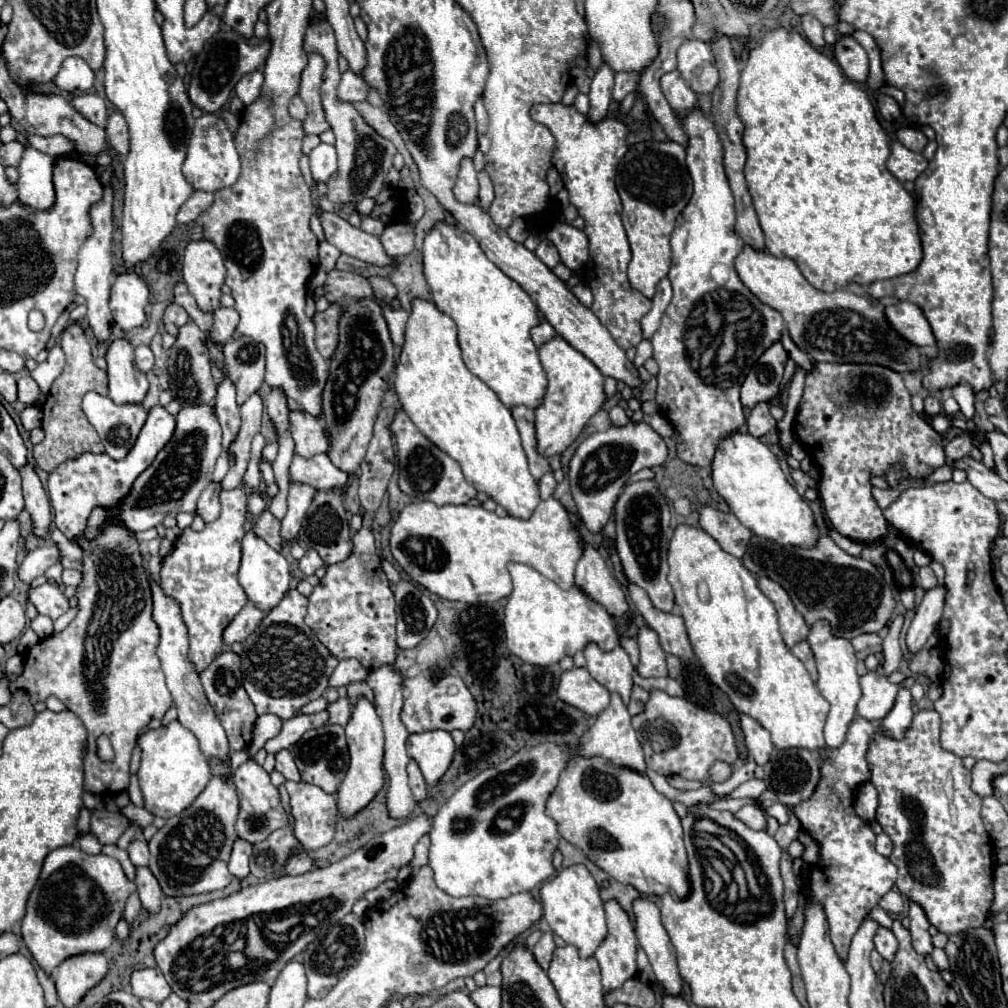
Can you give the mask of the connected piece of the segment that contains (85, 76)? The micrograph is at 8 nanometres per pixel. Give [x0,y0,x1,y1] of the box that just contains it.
[53,57,93,93]

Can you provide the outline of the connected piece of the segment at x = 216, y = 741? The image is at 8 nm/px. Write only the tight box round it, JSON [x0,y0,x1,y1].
[149,579,229,763]

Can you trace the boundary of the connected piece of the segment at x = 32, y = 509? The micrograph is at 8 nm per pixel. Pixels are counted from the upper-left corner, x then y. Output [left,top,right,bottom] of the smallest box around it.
[21,465,53,539]

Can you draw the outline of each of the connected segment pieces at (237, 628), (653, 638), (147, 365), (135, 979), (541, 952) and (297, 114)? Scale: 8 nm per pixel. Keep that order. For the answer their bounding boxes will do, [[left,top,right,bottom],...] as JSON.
[[223,603,265,645],[637,627,667,677],[135,345,153,373],[131,969,171,1005],[533,933,555,969],[289,95,307,119]]

